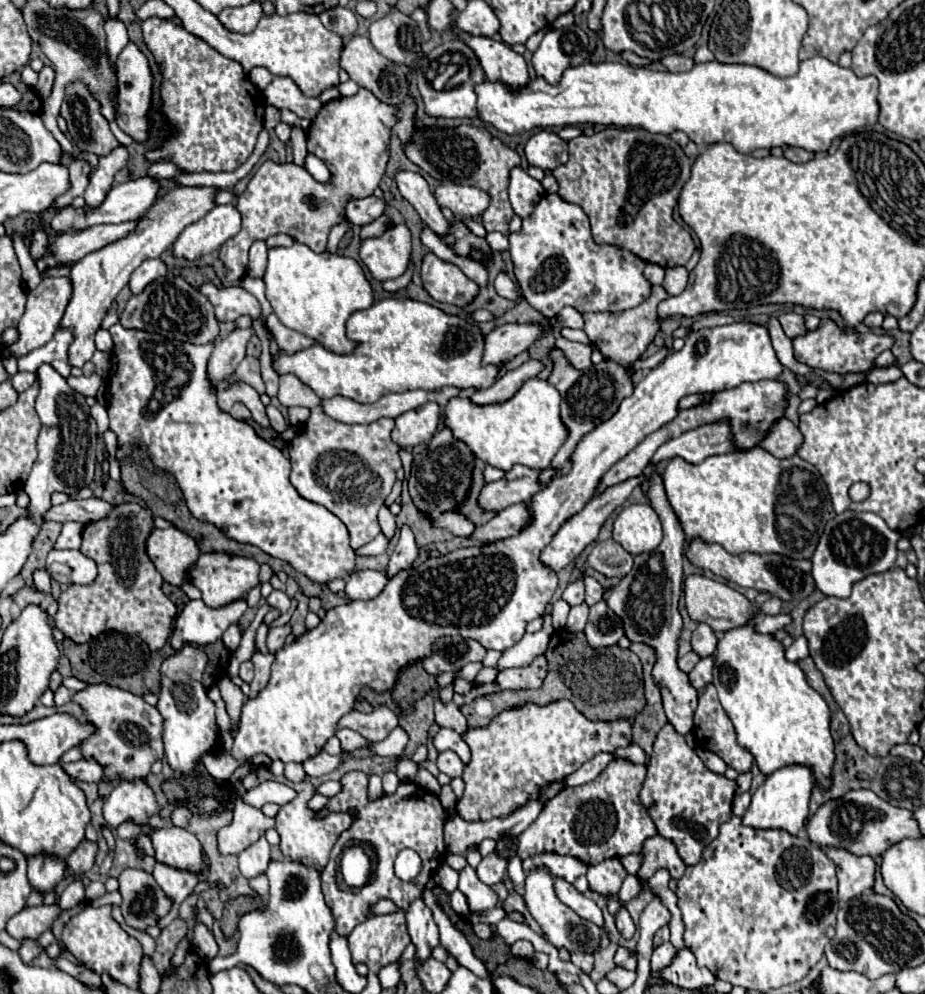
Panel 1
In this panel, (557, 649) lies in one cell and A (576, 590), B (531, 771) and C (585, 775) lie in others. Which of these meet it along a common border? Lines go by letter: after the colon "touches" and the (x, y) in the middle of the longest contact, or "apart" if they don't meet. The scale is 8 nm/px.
A: apart
B: touches (548, 703)
C: apart

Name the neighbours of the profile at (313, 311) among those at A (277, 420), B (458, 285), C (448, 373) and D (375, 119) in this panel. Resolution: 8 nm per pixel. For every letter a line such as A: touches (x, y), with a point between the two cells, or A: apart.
A: apart
B: apart
C: touches (346, 334)
D: touches (310, 247)

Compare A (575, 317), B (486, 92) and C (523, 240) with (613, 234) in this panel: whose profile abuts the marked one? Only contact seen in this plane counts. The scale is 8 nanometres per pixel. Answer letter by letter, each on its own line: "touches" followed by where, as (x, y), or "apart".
A: apart
B: touches (635, 127)
C: touches (590, 230)

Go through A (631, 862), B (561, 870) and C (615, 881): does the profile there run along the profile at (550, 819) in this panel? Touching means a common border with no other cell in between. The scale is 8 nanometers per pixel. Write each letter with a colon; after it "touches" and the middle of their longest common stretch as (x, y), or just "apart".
A: touches (629, 853)
B: touches (558, 854)
C: touches (604, 859)

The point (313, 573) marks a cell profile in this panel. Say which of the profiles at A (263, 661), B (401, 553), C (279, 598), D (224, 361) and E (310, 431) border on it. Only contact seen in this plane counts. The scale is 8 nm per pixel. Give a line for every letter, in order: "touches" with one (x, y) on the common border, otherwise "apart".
A: apart
B: apart
C: apart
D: touches (207, 367)
E: touches (320, 504)

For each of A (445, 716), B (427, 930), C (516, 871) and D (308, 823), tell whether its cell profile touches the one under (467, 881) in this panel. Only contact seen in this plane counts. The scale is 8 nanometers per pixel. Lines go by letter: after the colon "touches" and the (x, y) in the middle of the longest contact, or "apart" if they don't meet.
A: apart
B: apart
C: apart
D: apart

